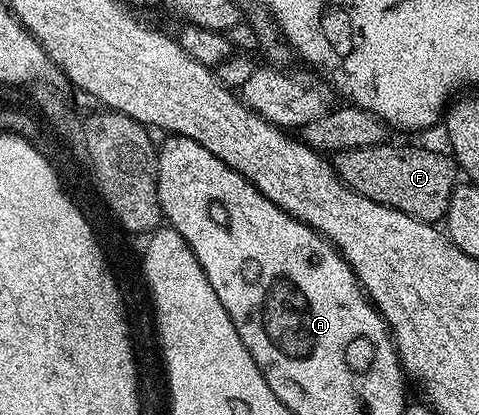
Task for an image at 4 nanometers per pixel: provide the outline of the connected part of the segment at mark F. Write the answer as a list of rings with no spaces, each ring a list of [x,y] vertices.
[[[369,146],[335,153],[334,171],[342,183],[360,196],[396,208],[421,222],[438,224],[445,219],[456,185],[456,163],[449,153],[437,154],[422,146]]]

